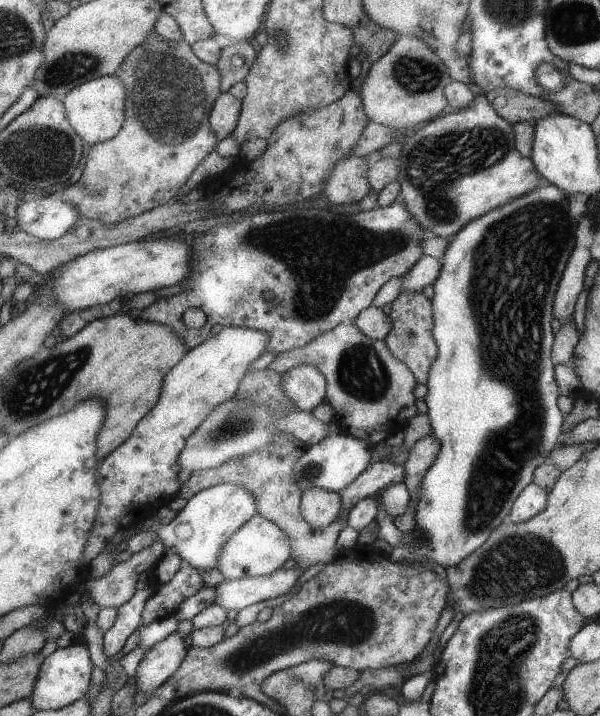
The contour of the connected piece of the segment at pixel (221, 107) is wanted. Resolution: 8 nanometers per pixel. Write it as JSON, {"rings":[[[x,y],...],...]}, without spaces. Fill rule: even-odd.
{"rings":[[[227,92],[218,96],[217,102],[210,110],[209,119],[210,128],[219,141],[233,132],[239,118],[239,110],[241,110],[241,99],[237,100]]]}

